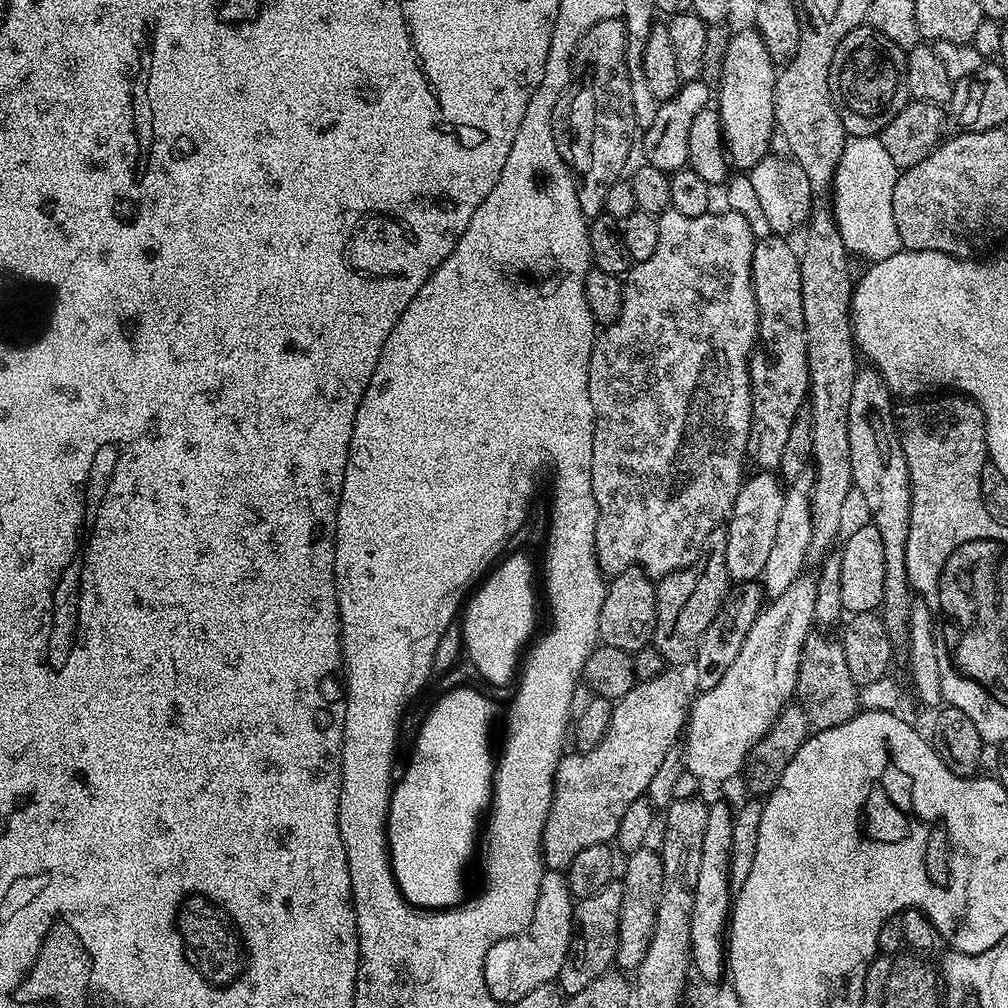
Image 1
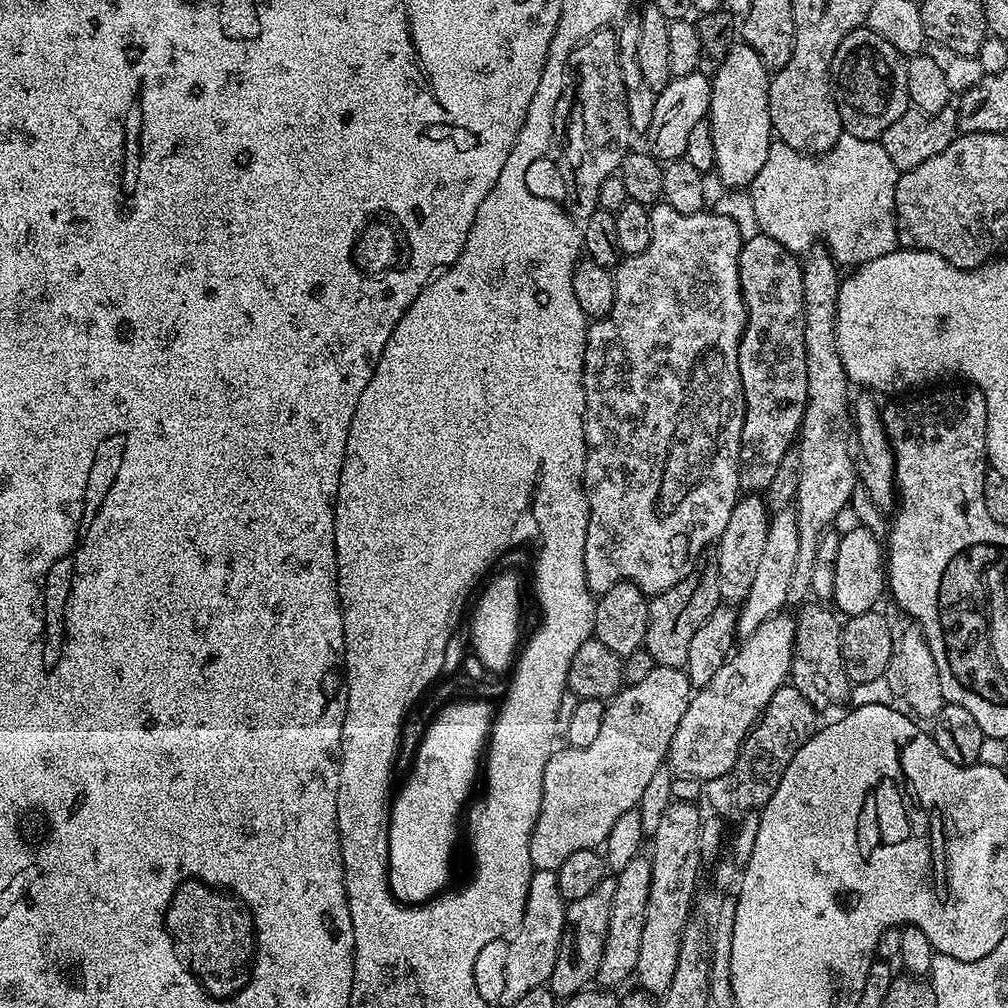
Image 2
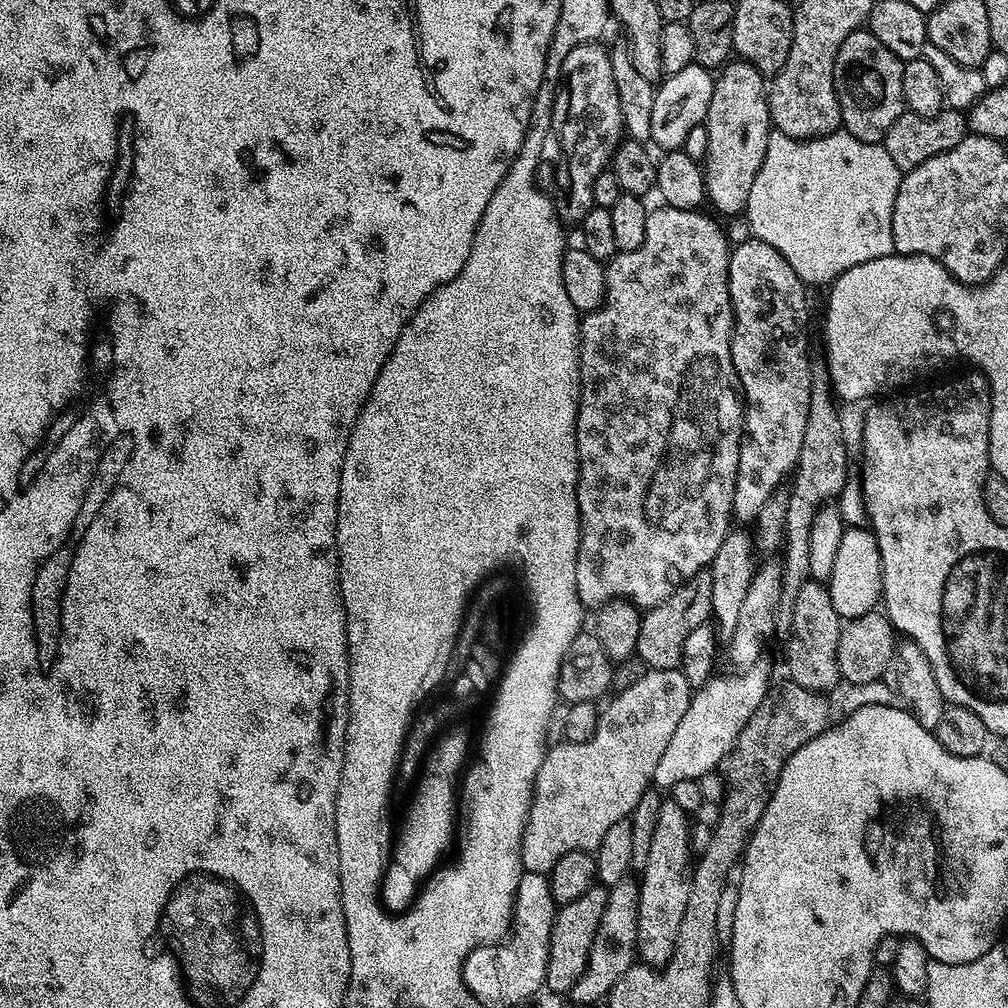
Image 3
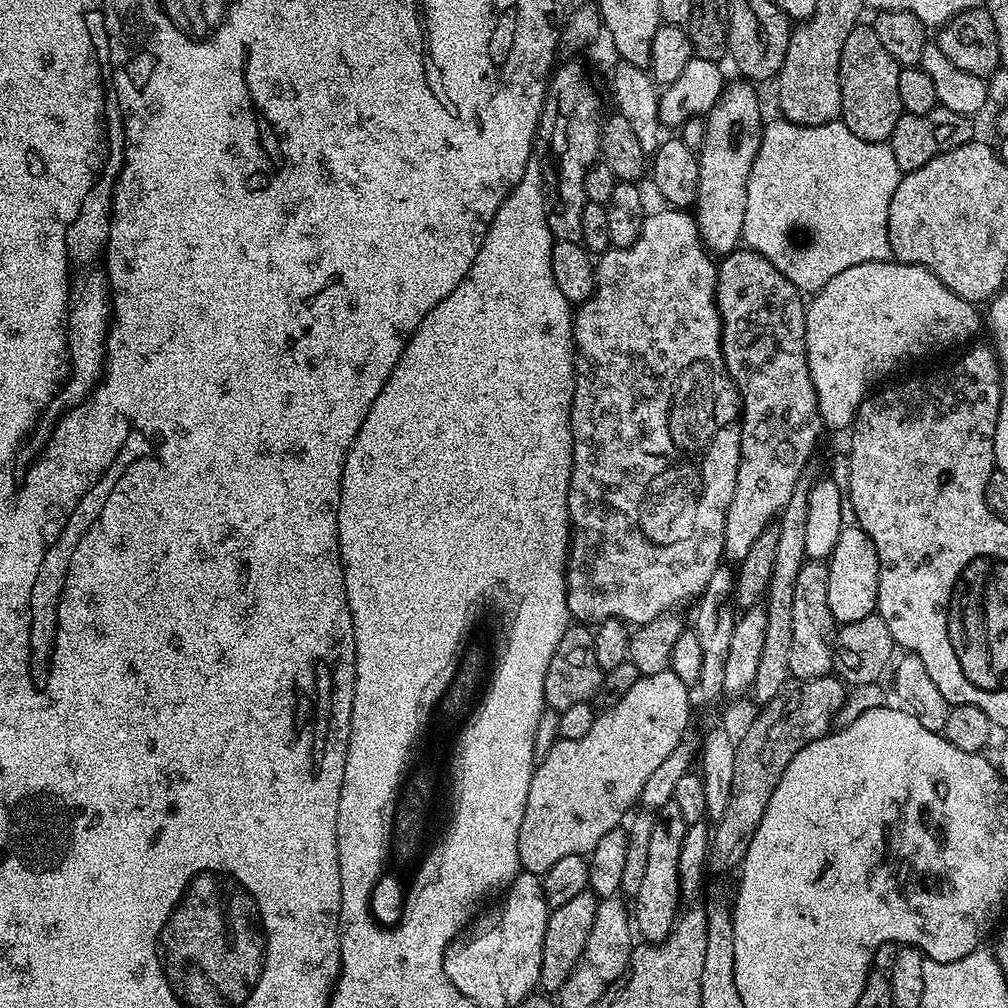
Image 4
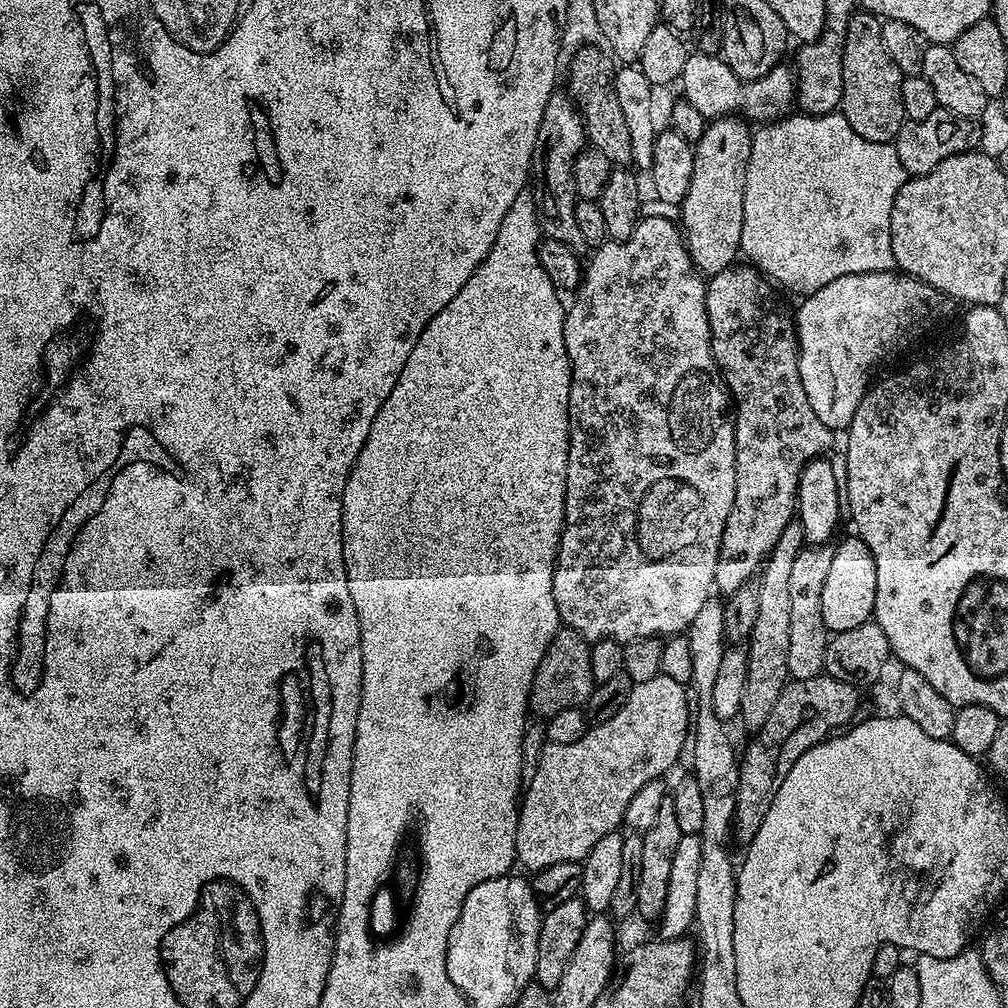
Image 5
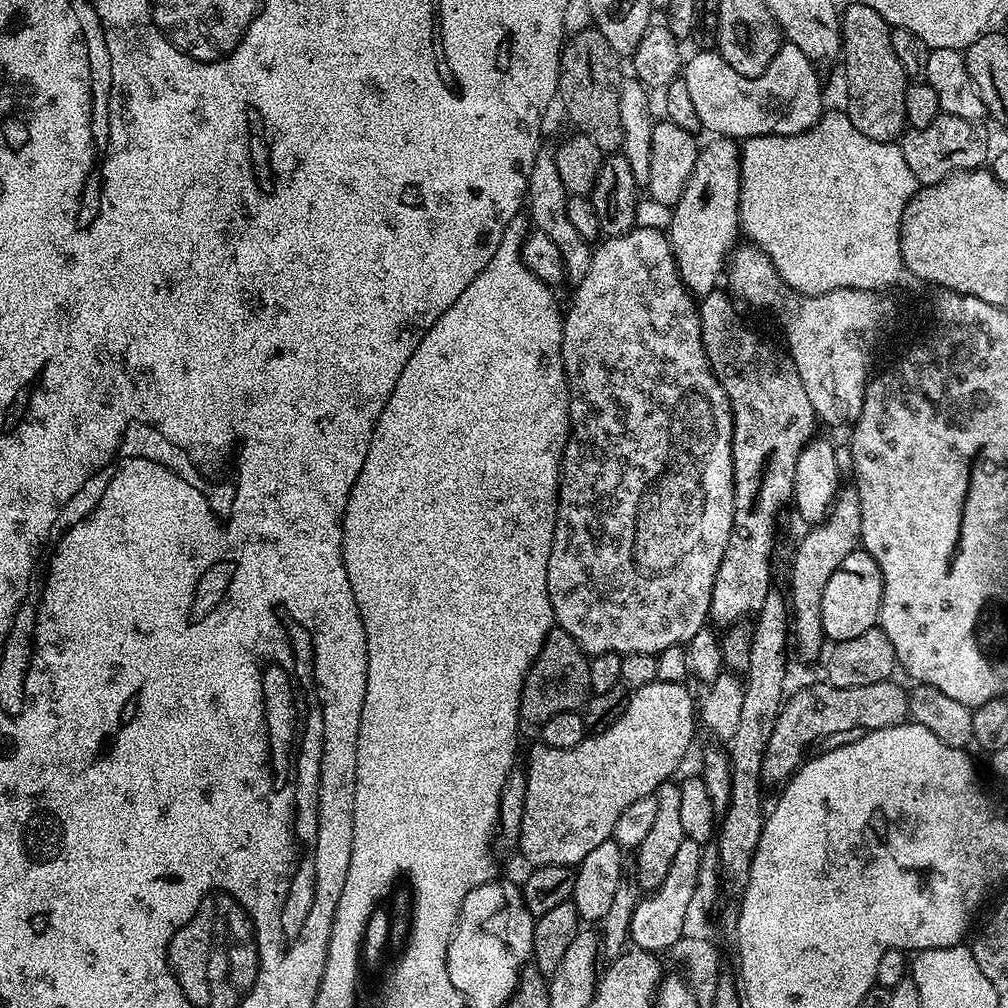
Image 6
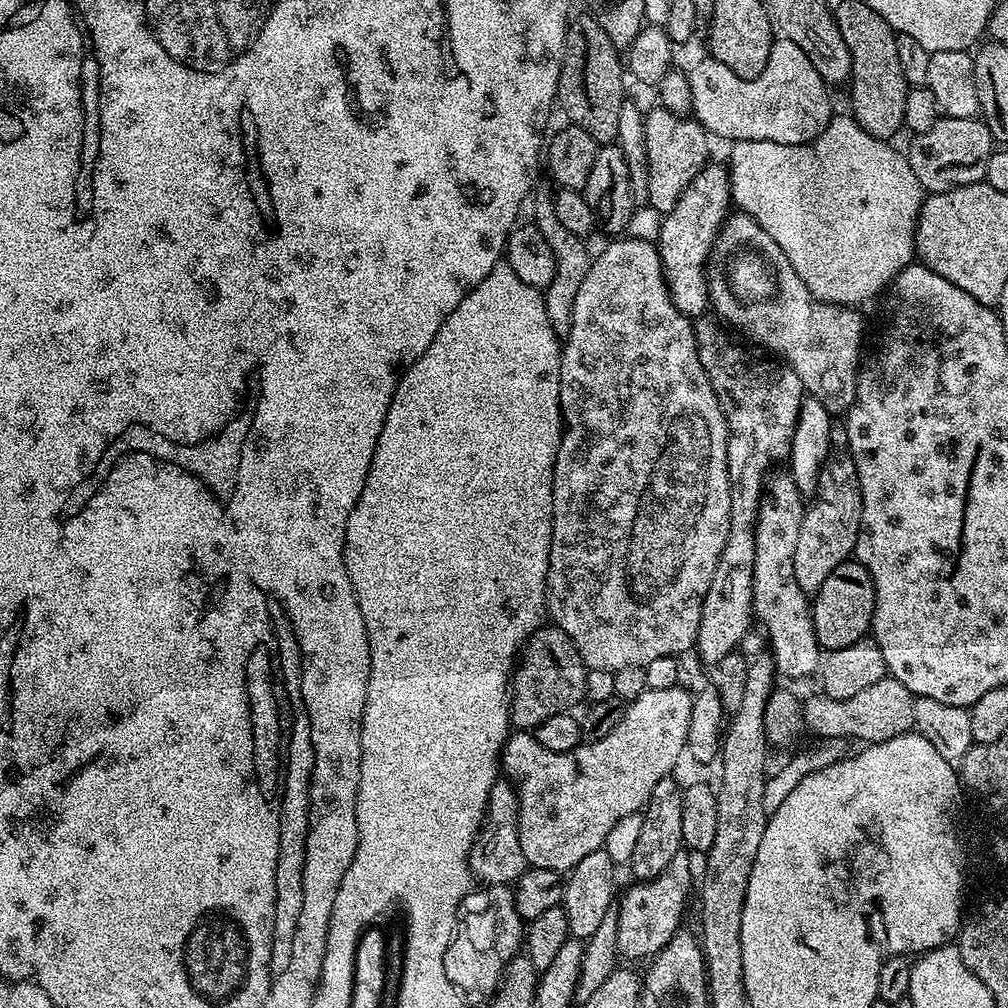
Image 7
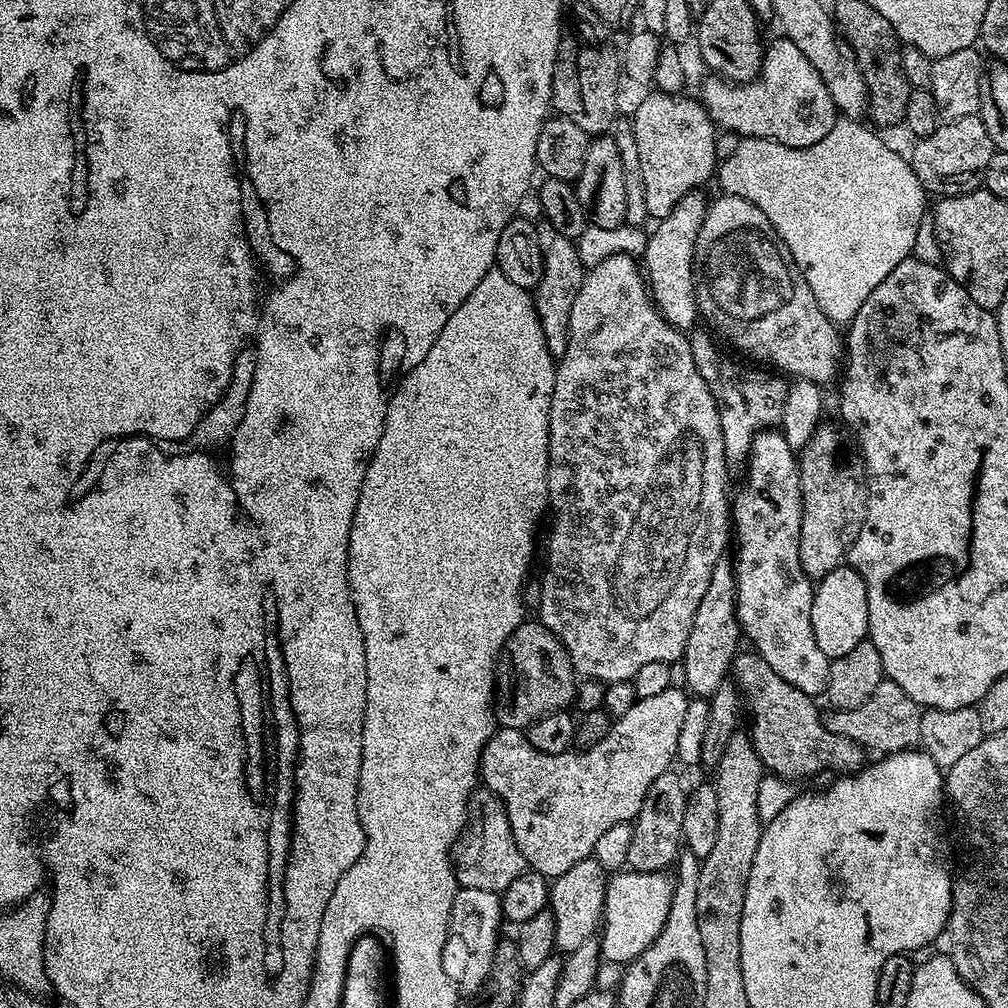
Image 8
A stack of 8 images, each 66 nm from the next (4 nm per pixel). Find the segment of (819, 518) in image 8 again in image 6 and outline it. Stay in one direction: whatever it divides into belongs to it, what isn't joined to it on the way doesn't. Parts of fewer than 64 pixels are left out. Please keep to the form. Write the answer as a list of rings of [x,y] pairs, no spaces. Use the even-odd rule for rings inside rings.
[[[844,486],[836,493],[836,499],[832,501],[832,508],[827,516],[819,524],[811,525],[807,529],[808,533],[796,544],[796,553],[792,556],[792,569],[788,572],[788,588],[786,596],[790,601],[790,632],[794,637],[794,652],[804,660],[819,661],[820,651],[826,643],[826,637],[822,630],[822,590],[826,582],[830,582],[830,574],[846,558],[846,554],[857,551],[860,544],[860,527],[862,518],[860,517],[860,503],[856,494],[855,487]]]

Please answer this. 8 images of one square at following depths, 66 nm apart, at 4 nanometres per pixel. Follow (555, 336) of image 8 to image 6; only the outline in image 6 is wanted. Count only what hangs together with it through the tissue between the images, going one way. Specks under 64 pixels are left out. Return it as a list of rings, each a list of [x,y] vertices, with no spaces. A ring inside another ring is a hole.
[[[542,150],[534,158],[534,166],[528,175],[528,191],[526,193],[526,212],[534,225],[535,231],[548,235],[558,246],[564,259],[564,275],[569,285],[575,286],[586,278],[586,270],[590,270],[590,258],[593,245],[574,230],[570,218],[566,218],[566,206],[569,194],[562,186],[562,178],[558,178],[556,157],[551,151]]]

